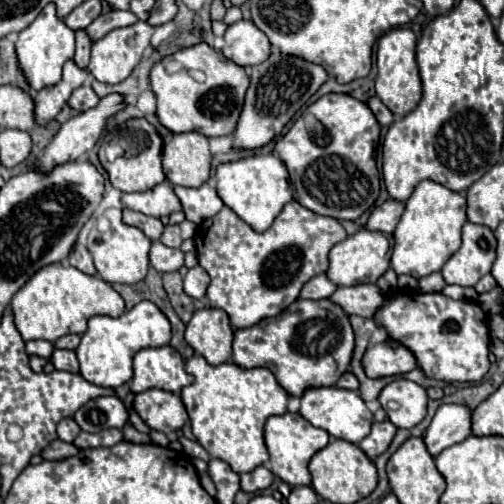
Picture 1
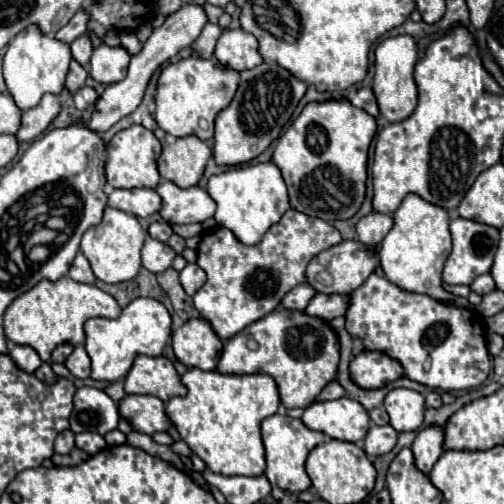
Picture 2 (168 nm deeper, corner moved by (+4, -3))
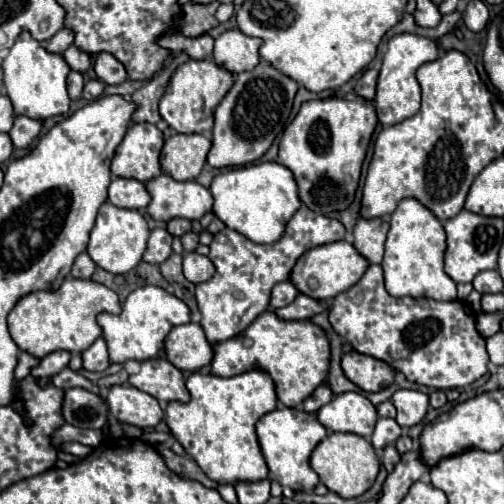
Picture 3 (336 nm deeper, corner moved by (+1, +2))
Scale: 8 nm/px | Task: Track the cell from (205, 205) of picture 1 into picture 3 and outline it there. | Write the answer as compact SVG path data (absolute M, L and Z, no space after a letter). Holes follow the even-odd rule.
M161 174L149 180L147 190L151 194L151 204L147 212L161 222L171 218L199 220L213 210L213 196L195 180L177 182L169 174Z

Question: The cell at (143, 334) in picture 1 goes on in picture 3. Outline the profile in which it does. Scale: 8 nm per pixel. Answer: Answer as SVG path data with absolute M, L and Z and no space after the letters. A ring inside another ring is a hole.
M143 286L133 290L127 296L123 304L123 312L119 316L111 316L107 312L101 312L97 316L97 324L103 328L103 338L107 342L111 364L123 364L125 360L141 362L155 358L165 346L165 338L169 330L177 324L187 324L187 322L189 322L187 304L157 286Z

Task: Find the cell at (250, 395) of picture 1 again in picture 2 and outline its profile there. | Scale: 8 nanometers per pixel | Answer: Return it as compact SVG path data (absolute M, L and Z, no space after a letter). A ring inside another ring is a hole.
M188 369L182 377L182 383L184 387L188 389L188 395L186 397L172 397L168 403L166 403L166 415L168 419L176 425L178 433L180 433L180 439L186 441L186 445L192 449L194 455L198 455L204 463L206 463L206 469L210 469L212 473L220 473L220 475L246 475L246 477L258 477L264 473L266 469L266 461L264 461L264 445L262 445L262 437L260 437L260 423L262 419L274 415L278 411L278 405L280 405L280 397L278 397L278 389L276 389L276 383L270 375L264 375L264 373L252 373L252 375L222 375L218 371L202 371L202 369Z

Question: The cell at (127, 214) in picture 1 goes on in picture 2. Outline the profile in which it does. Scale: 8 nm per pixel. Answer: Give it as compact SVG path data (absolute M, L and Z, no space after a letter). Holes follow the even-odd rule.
M160 221L160 223L152 223L150 229L148 229L148 233L150 233L154 239L158 239L158 241L168 241L170 235L172 235L172 227L170 227L170 223Z

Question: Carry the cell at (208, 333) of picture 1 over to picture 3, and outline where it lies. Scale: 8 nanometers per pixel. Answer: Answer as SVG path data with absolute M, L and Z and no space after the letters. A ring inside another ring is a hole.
M195 322L175 326L165 340L165 352L171 364L187 372L197 372L213 360L213 346L207 342L201 324Z

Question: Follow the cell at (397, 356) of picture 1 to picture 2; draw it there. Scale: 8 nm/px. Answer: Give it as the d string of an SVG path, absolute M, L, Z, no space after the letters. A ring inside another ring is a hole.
M362 351L350 361L350 377L362 389L380 389L402 375L402 365L378 351Z

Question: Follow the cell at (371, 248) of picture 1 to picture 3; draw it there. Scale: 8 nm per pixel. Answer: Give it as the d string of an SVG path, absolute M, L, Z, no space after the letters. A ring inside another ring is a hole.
M337 240L305 252L305 256L297 260L291 272L291 282L297 286L301 294L307 294L317 300L333 300L337 294L349 290L365 274L367 268L369 268L367 258L361 256L353 244L349 244L347 240ZM309 278L315 278L315 286L309 286Z

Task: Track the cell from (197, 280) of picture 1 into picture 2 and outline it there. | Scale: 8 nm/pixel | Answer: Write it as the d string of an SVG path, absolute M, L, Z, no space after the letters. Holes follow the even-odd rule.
M188 263L180 271L180 283L188 295L194 295L206 283L206 273L196 263Z

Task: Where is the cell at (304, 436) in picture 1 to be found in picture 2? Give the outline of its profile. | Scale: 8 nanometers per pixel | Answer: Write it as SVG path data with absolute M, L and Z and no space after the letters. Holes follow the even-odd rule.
M270 415L262 421L262 441L264 441L265 458L268 467L264 475L270 479L271 485L277 485L290 493L302 493L310 487L310 477L304 471L304 463L308 453L326 439L324 433L308 429L300 419L292 419L288 415Z

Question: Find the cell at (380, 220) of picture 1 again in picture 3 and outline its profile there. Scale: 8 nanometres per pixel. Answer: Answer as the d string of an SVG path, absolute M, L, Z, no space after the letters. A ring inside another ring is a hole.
M389 216L381 218L359 218L353 230L353 246L363 254L369 264L381 264L383 260L383 244L389 232Z

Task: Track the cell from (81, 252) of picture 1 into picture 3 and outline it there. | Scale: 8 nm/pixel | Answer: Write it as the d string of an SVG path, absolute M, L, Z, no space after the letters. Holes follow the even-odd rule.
M81 252L75 258L75 264L71 268L71 276L75 276L75 278L91 278L93 272L95 272L95 262L89 258L87 252Z

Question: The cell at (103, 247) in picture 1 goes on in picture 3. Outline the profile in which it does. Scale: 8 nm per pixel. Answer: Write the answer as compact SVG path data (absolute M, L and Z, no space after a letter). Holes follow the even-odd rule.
M105 202L99 208L97 222L91 230L87 254L93 258L93 262L99 268L103 268L111 274L125 274L141 262L141 256L147 246L147 238L149 238L149 226L139 210L127 210L127 208L113 206L111 202Z

